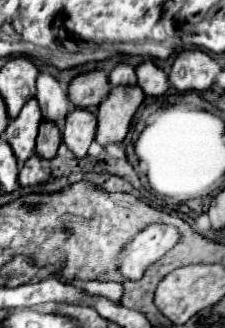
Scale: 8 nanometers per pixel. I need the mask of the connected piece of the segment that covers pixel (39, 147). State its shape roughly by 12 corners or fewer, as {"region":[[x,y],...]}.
{"region":[[40,124],[36,154],[44,160],[56,156],[62,136],[58,126]]}

